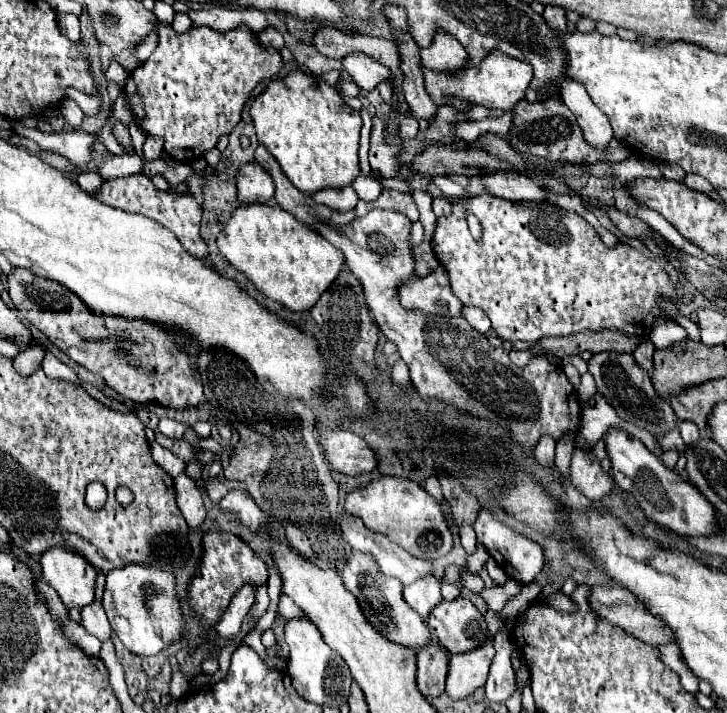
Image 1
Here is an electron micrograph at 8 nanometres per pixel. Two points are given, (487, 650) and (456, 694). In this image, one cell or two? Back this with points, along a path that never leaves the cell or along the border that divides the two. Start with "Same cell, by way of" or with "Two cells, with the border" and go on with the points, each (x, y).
Same cell, by way of (477, 659)

